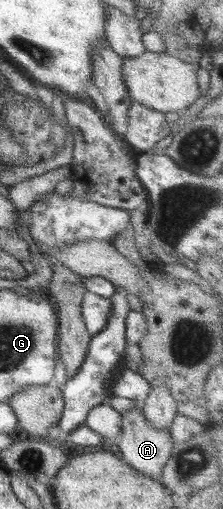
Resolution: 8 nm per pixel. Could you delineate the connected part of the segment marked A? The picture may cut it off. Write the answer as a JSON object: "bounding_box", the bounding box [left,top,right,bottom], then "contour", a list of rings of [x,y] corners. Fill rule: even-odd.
{"bounding_box":[118,407,174,477],"contour":[[[142,407],[124,412],[122,421],[118,446],[123,461],[146,477],[160,477],[174,448],[170,428],[156,430],[144,418]]]}

